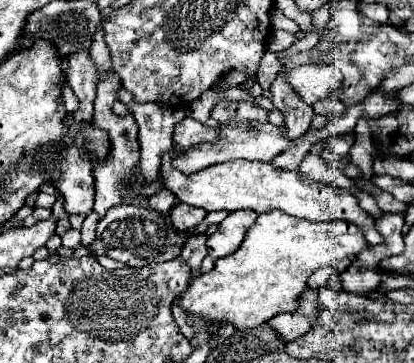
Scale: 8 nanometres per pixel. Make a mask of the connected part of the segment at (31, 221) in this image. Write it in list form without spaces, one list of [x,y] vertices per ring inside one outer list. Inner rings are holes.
[[[35,207],[33,215],[29,215],[23,223],[25,223],[27,227],[31,227],[31,225],[35,225],[35,223],[43,221],[43,219],[49,219],[49,217],[51,217],[51,209],[41,209],[41,207]]]

